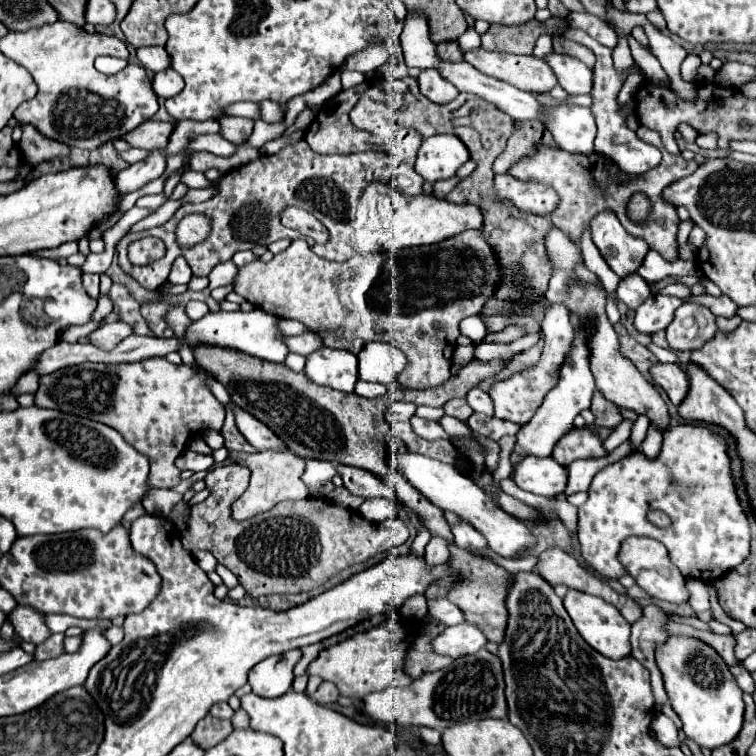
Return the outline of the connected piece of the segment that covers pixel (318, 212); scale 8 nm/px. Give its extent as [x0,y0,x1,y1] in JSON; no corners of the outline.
[115,129,423,291]

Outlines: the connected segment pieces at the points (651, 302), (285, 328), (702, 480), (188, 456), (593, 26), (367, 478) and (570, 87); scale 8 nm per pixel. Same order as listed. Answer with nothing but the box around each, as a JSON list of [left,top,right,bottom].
[[635,295,683,333],[279,319,307,335],[579,423,751,581],[175,451,214,471],[571,13,617,47],[337,465,395,499],[545,53,593,95]]

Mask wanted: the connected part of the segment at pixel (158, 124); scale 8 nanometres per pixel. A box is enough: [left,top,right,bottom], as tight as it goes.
[123,121,175,151]

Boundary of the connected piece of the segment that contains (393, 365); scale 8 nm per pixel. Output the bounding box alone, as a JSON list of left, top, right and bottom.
[359,341,407,383]

